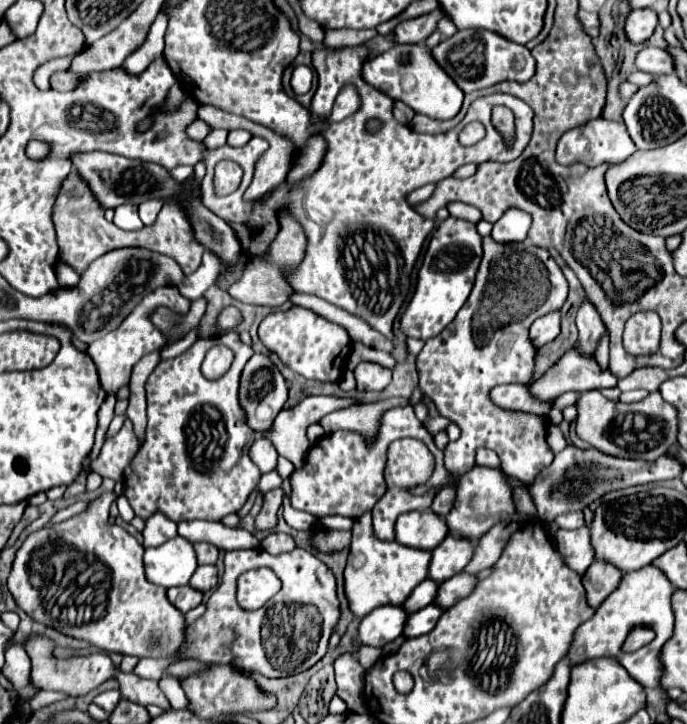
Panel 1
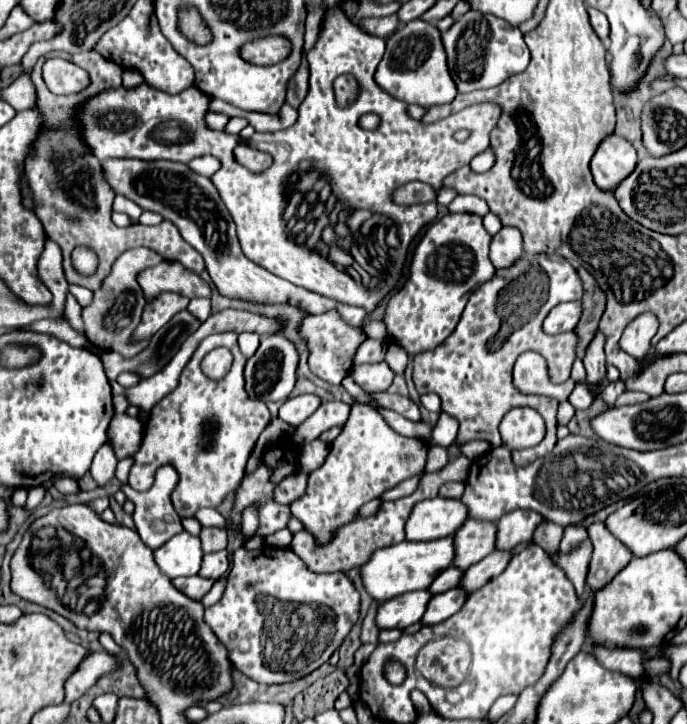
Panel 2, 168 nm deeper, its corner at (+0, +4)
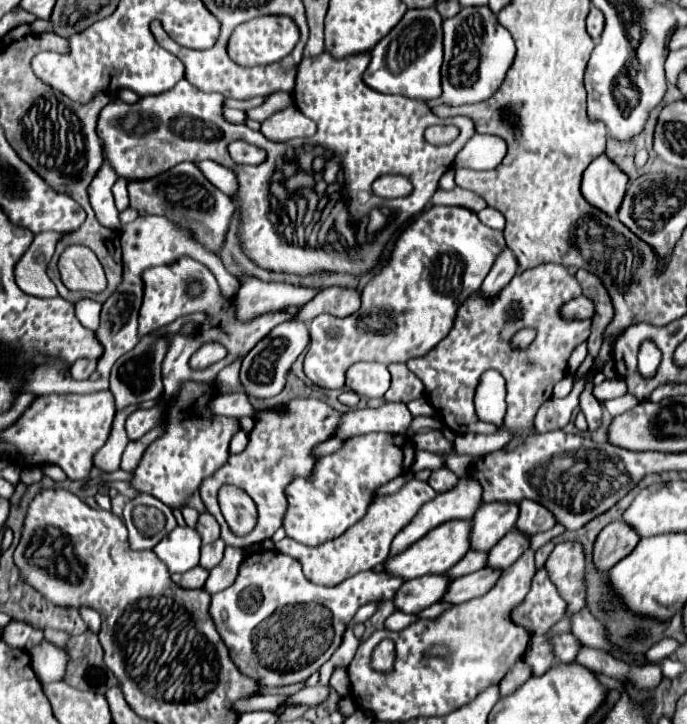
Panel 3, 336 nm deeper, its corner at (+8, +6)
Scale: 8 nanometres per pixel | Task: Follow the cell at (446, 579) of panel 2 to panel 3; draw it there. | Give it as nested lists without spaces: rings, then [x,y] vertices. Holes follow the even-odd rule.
[[[467,551],[465,557],[453,565],[445,575],[449,579],[457,579],[457,577],[463,577],[467,573],[473,573],[473,571],[479,571],[485,567],[485,559],[487,559],[487,553],[481,553],[481,551]]]

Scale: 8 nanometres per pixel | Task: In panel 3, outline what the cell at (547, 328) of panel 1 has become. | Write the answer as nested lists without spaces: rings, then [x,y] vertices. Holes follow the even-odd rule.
[[[581,295],[581,297],[565,303],[559,313],[563,319],[589,319],[593,315],[593,301],[589,301],[587,297]]]

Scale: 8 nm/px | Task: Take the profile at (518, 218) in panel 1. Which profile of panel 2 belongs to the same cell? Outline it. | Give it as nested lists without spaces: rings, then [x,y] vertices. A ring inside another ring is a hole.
[[[503,227],[491,241],[491,261],[497,269],[509,269],[523,255],[523,239],[517,229]]]

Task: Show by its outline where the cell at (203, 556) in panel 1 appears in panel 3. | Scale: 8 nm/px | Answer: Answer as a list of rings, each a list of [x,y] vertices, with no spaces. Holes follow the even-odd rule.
[[[211,513],[199,515],[199,521],[197,521],[195,529],[201,535],[203,545],[209,545],[209,543],[213,543],[213,541],[219,539],[219,523],[215,521],[215,517]]]

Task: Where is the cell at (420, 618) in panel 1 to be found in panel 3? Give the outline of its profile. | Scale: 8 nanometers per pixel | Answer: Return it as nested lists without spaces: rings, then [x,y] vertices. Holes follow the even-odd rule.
[[[483,567],[481,571],[457,577],[457,579],[453,579],[449,583],[449,587],[447,587],[441,601],[455,605],[455,603],[465,603],[465,601],[469,601],[473,597],[481,597],[491,589],[493,581],[499,579],[499,575],[501,575],[501,571]]]

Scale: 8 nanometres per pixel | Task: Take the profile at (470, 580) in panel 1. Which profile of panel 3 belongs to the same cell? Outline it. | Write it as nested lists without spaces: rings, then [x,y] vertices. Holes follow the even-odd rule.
[[[509,531],[489,553],[487,553],[487,567],[495,571],[503,571],[517,561],[517,557],[529,547],[527,535],[517,535],[517,531]]]

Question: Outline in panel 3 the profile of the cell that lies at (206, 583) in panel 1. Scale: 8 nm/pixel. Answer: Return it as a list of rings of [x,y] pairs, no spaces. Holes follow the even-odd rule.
[[[217,539],[211,545],[203,545],[201,547],[201,561],[199,567],[211,571],[215,565],[219,565],[219,561],[223,559],[223,551],[225,551],[225,543],[221,539]]]

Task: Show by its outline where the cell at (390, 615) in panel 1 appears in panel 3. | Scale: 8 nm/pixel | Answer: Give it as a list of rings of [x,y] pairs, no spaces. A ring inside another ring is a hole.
[[[425,575],[421,579],[413,579],[399,587],[397,595],[393,597],[393,605],[401,613],[417,615],[435,601],[441,601],[447,585],[449,579],[445,575]]]

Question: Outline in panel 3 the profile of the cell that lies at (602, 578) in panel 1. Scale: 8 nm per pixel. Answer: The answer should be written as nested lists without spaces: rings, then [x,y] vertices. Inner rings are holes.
[[[613,521],[601,529],[593,545],[593,565],[597,571],[607,571],[623,557],[627,557],[635,545],[639,543],[639,535],[625,527],[621,521]]]

